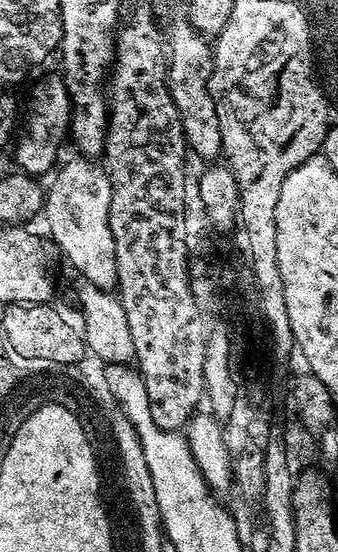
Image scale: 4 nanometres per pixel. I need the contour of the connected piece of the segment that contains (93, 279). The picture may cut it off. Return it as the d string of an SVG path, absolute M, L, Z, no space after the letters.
M77 158L70 160L62 169L59 167L53 173L54 181L44 192L44 217L46 216L45 231L53 240L59 253L75 268L87 284L94 284L97 288L113 289L118 283L116 274L116 242L112 238L110 225L110 203L112 202L112 186L110 177L106 175L105 167L98 168L93 159Z

